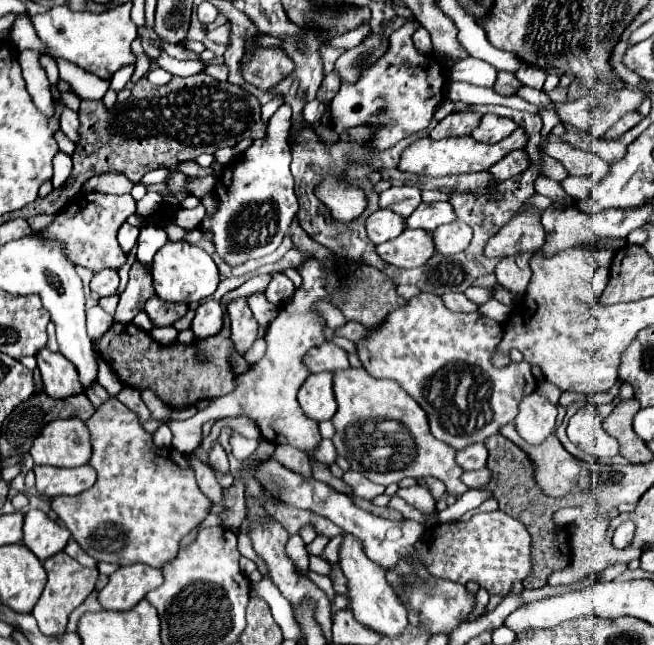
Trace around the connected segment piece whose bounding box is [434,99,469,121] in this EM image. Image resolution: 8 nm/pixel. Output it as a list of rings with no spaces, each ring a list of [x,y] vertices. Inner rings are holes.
[[[444,99],[439,106],[437,107],[434,113],[434,119],[437,121],[441,121],[447,115],[454,112],[463,112],[468,111],[469,105],[463,102],[453,102],[449,99]]]

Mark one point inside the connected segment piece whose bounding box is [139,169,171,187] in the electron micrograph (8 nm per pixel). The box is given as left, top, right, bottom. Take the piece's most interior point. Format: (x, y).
(158, 175)

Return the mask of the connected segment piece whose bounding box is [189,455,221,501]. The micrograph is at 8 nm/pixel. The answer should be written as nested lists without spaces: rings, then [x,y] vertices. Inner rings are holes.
[[[189,455],[189,465],[191,469],[195,471],[195,479],[197,479],[197,485],[199,489],[211,499],[211,501],[221,501],[221,485],[215,481],[211,469],[201,463],[195,455]]]

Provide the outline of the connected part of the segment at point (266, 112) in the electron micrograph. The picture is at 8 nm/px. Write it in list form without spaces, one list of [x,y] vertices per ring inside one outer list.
[[[275,95],[269,103],[265,103],[263,109],[261,109],[261,113],[263,113],[263,121],[269,121],[271,115],[277,111],[277,107],[279,107],[281,103],[283,103],[283,95]]]

